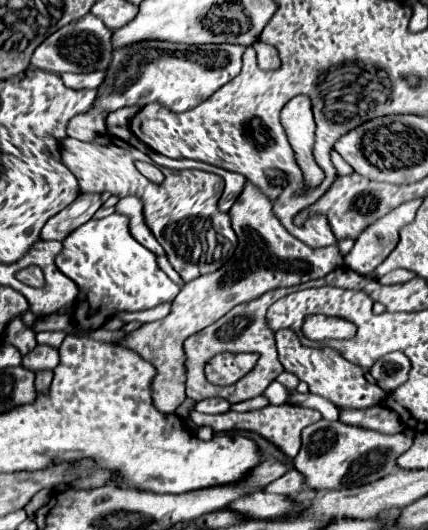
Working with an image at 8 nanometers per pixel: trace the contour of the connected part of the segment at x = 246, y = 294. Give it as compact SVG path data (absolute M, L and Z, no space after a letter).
M251 182L245 186L241 200L229 210L233 230L239 238L239 246L233 258L223 264L219 270L211 274L203 274L187 284L181 286L181 292L173 300L173 312L159 322L143 324L135 332L125 334L117 340L117 346L137 352L143 360L151 362L157 368L157 374L151 384L153 406L163 414L173 414L185 402L185 354L183 342L191 336L201 332L203 328L211 326L215 320L225 316L231 308L261 298L265 292L281 288L281 286L295 286L313 278L323 278L331 270L343 266L343 256L339 248L325 246L311 250L309 246L301 244L301 240L293 238L277 220L271 208L271 200L259 192Z

